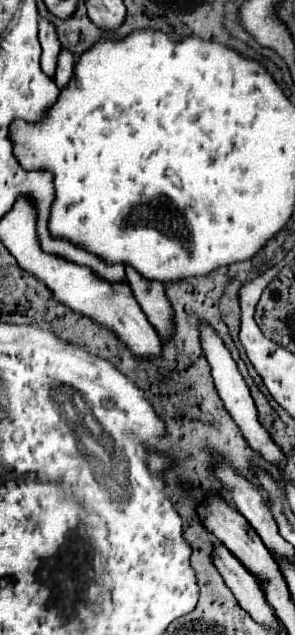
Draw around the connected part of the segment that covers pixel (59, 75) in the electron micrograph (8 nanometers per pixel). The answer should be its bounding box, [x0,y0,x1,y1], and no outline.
[54,49,74,89]

